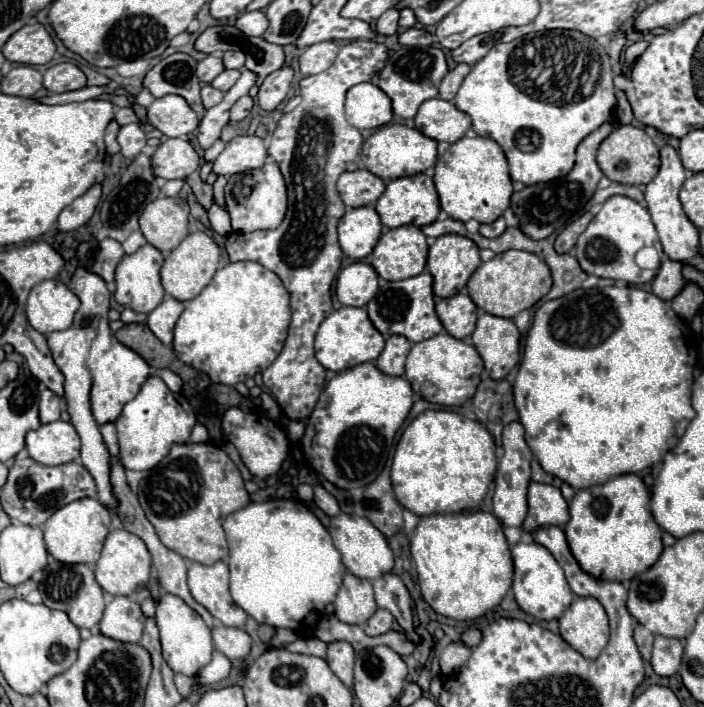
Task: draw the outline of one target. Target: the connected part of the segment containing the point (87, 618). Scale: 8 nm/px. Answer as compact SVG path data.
M49 558L49 564L43 570L43 580L39 582L39 590L43 594L43 604L67 612L69 620L77 628L93 628L103 616L105 596L87 564L61 564L55 558Z

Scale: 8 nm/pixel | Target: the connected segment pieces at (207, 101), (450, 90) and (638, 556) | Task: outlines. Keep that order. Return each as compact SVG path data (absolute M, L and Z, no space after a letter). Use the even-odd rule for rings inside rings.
M205 84L203 88L201 88L201 100L203 100L203 106L205 108L211 108L211 106L217 106L221 100L223 100L223 92L221 90L217 90L217 88L213 88L211 84Z
M457 64L453 70L449 70L449 74L441 80L441 86L439 86L439 96L443 98L443 100L453 100L455 98L455 94L457 94L457 90L459 90L459 86L461 86L461 82L463 82L463 78L469 74L469 66L467 64Z
M635 474L615 476L605 484L577 490L569 502L569 522L565 526L567 542L581 568L601 580L631 580L651 568L663 552L661 528L649 510L649 492Z

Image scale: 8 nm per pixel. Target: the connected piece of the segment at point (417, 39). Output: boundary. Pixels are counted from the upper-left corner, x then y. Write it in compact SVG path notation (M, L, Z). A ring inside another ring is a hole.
M407 28L399 32L399 44L403 46L429 46L433 44L433 36L425 28Z

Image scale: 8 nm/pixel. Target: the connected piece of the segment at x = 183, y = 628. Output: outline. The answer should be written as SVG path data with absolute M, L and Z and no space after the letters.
M167 592L161 594L159 604L157 604L155 622L157 622L159 634L161 634L163 658L171 666L173 672L185 674L185 676L195 676L203 666L207 666L211 662L211 654L213 654L211 628L179 596L173 596L173 594L167 594Z

